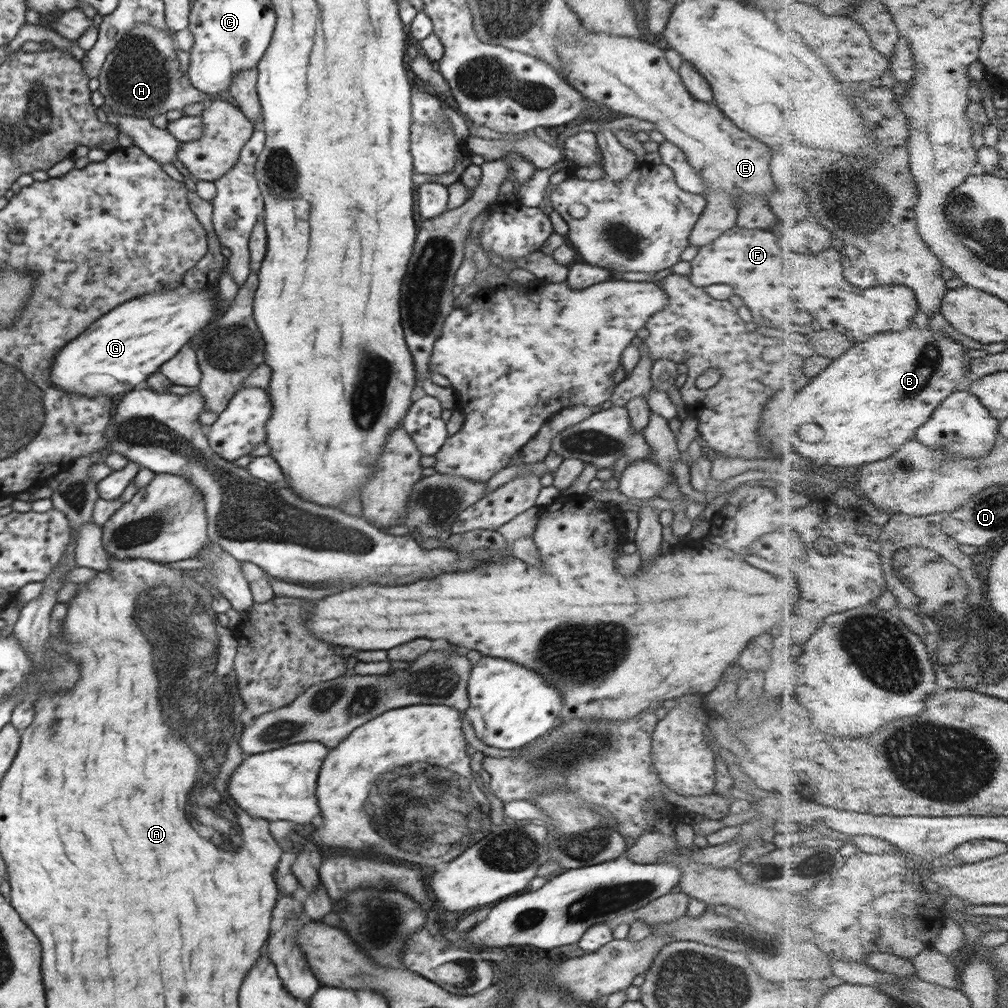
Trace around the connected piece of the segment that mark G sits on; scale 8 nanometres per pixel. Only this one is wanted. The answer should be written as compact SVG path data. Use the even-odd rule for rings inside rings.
M206 287L196 290L186 288L174 290L158 290L138 298L123 302L94 321L82 334L68 341L54 357L50 371L50 380L54 386L72 394L83 394L84 397L110 396L118 399L135 388L143 386L147 378L169 361L193 336L215 321L226 309L220 305L219 299L214 301L210 289Z

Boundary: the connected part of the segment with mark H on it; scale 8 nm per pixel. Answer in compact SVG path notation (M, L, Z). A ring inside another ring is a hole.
M140 22L138 27L118 40L116 48L106 57L100 70L99 92L114 114L152 119L169 110L182 111L188 104L213 101L218 95L207 95L194 88L180 69L169 30L160 30Z

